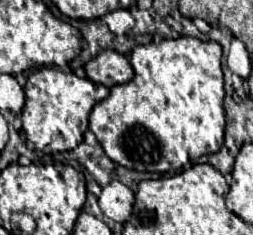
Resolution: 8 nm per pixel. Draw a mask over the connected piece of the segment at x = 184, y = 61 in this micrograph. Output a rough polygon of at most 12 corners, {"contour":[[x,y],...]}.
{"contour":[[135,46],[89,116],[105,154],[177,172],[223,144],[221,46]]}

